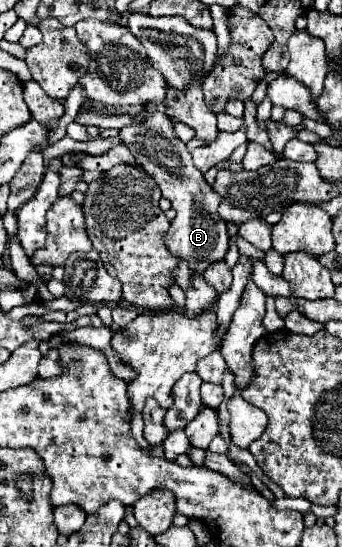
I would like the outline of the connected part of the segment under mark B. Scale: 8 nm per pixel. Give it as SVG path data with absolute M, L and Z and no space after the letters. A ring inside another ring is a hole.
M152 113L140 125L120 129L120 139L138 157L144 171L158 181L162 195L170 199L176 209L176 219L166 233L168 249L190 263L192 269L202 273L208 265L222 261L228 253L228 227L218 217L218 193L206 183L204 175L192 165L186 145L176 137L172 121L164 113Z

